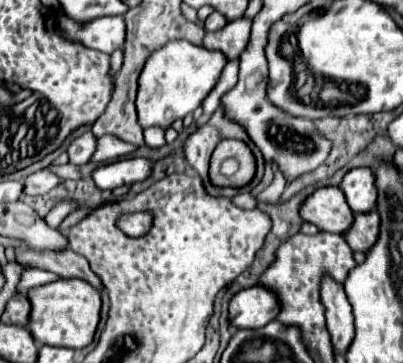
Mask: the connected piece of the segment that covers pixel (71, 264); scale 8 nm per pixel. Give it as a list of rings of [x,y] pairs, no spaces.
[[[70,248],[64,250],[18,250],[16,252],[16,262],[26,268],[40,268],[40,270],[50,270],[62,278],[82,278],[88,280],[92,286],[102,290],[100,278],[92,272],[90,264],[86,258],[80,254],[72,252]]]

